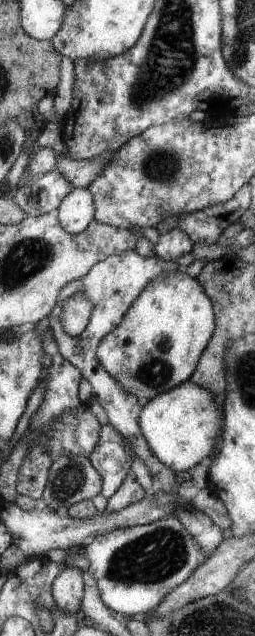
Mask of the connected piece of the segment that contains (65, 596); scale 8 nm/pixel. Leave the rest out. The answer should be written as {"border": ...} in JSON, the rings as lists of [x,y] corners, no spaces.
{"border":[[[73,566],[67,568],[53,583],[53,598],[61,612],[79,616],[85,596],[85,581],[82,571]]]}

